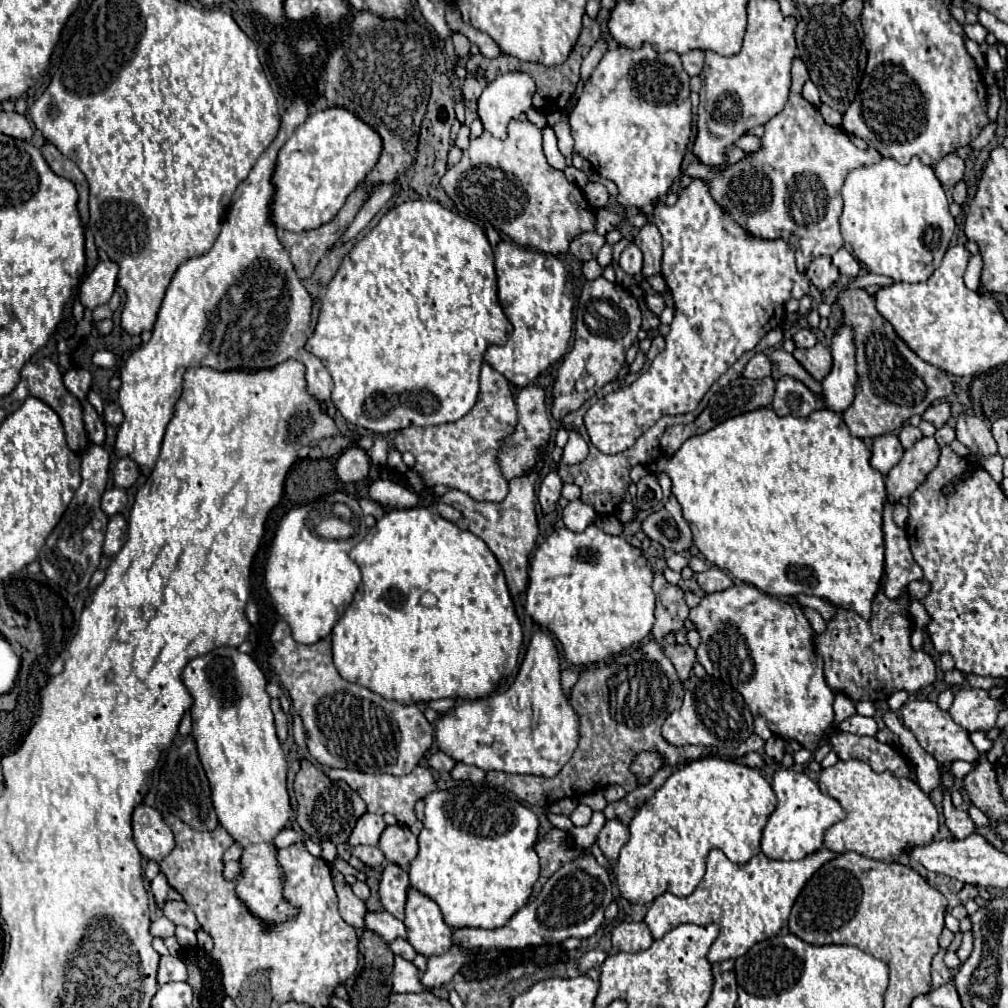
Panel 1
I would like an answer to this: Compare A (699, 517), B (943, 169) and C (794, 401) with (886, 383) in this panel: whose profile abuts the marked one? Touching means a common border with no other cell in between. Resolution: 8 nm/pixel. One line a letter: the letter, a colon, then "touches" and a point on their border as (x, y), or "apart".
A: touches (849, 431)
B: apart
C: apart

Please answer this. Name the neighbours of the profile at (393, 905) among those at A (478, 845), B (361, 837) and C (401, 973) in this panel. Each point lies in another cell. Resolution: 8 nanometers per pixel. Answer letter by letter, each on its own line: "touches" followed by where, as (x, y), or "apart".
A: touches (408, 876)
B: apart
C: apart

